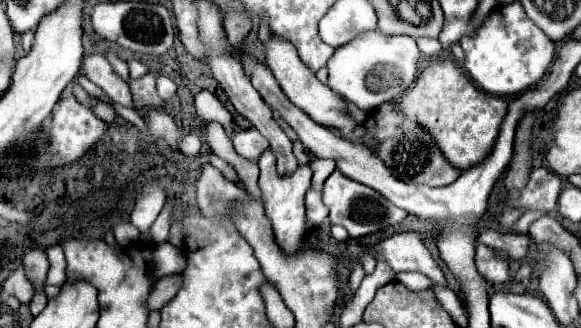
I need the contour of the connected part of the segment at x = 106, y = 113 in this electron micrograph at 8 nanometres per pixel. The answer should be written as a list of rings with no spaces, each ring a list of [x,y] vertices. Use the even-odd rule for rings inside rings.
[[[95,102],[95,114],[97,114],[101,120],[105,120],[107,124],[115,122],[115,118],[117,118],[115,108],[113,108],[111,104],[107,104],[107,102]]]

